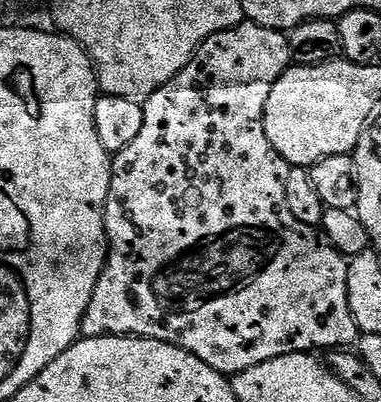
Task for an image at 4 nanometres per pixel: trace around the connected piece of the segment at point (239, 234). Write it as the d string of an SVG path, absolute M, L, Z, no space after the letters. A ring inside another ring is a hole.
M245 20L232 30L218 32L205 40L196 49L196 55L190 64L186 64L186 68L182 68L182 72L178 72L170 84L158 88L154 96L143 102L142 132L138 132L138 137L130 143L130 148L115 155L112 160L110 192L104 209L108 259L94 288L94 296L90 296L90 308L86 308L86 316L80 325L83 337L101 338L107 334L122 334L162 340L198 356L198 360L210 364L210 368L225 376L240 374L246 368L254 368L254 364L262 364L278 356L348 348L361 337L360 329L354 324L354 316L350 312L346 288L349 259L338 253L317 227L302 224L302 220L294 220L294 215L286 204L286 176L290 167L287 160L272 147L270 140L266 140L266 100L270 100L270 88L278 84L278 80L291 65L292 53L285 31L271 30L257 22Z

